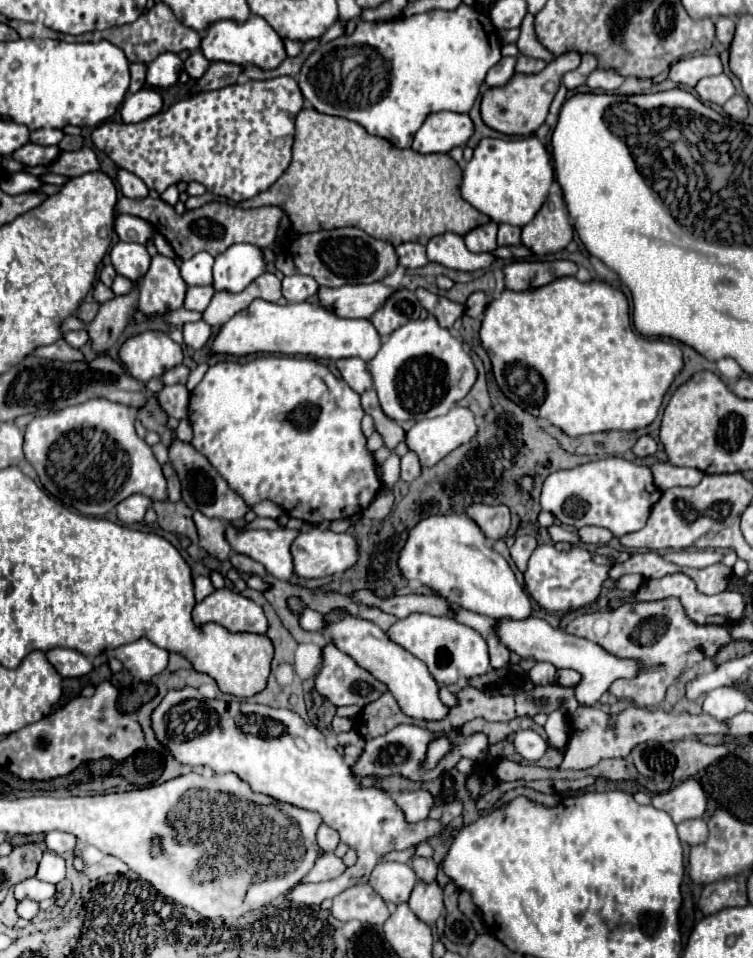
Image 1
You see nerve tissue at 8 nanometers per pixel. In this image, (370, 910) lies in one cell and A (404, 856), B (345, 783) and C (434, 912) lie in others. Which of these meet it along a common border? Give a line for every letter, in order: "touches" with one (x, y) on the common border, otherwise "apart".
A: apart
B: touches (349, 887)
C: apart

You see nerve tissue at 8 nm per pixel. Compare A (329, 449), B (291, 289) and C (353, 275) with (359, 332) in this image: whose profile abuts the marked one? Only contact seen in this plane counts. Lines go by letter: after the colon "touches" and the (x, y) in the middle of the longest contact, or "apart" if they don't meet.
A: touches (283, 355)
B: touches (299, 301)
C: apart

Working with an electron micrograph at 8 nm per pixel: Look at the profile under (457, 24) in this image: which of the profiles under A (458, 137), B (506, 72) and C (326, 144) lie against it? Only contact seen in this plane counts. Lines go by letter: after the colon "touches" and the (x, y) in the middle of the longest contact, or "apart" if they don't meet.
A: touches (434, 112)
B: touches (489, 69)
C: touches (358, 124)

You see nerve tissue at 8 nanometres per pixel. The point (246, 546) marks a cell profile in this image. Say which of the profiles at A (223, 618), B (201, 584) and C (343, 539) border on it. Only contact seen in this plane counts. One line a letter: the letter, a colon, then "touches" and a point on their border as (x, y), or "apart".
A: apart
B: apart
C: touches (290, 548)

